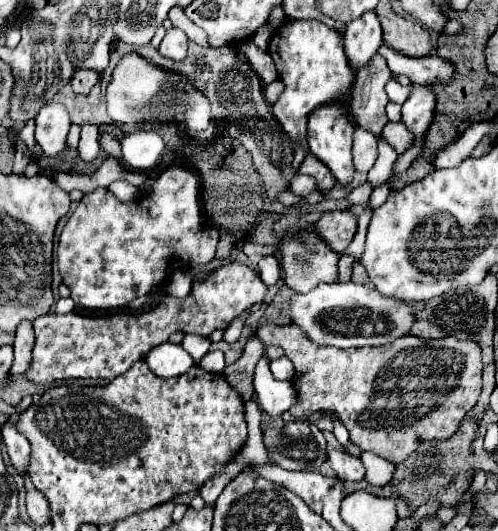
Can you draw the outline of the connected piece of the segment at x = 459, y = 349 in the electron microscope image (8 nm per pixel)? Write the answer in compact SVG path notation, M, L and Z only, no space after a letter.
M264 325L258 329L258 337L262 343L266 345L278 345L284 349L286 357L292 361L296 373L294 373L294 387L298 391L298 397L300 397L300 403L294 405L290 409L290 413L296 417L296 419L304 419L316 411L334 411L340 415L342 423L346 425L348 433L350 433L350 441L360 447L362 451L372 451L392 463L398 463L402 459L406 459L412 451L416 451L416 447L422 443L422 441L432 441L432 439L448 439L456 429L458 429L458 423L462 421L462 417L470 411L472 405L476 405L478 401L478 395L480 395L480 389L482 389L482 355L480 355L480 347L474 343L474 341L458 341L454 337L444 337L444 339L418 339L418 337L412 337L412 335L402 335L398 337L396 341L392 341L392 345L382 345L382 347L360 347L360 349L336 349L336 347L318 347L314 345L296 325L284 325L284 327L278 327L278 325Z

